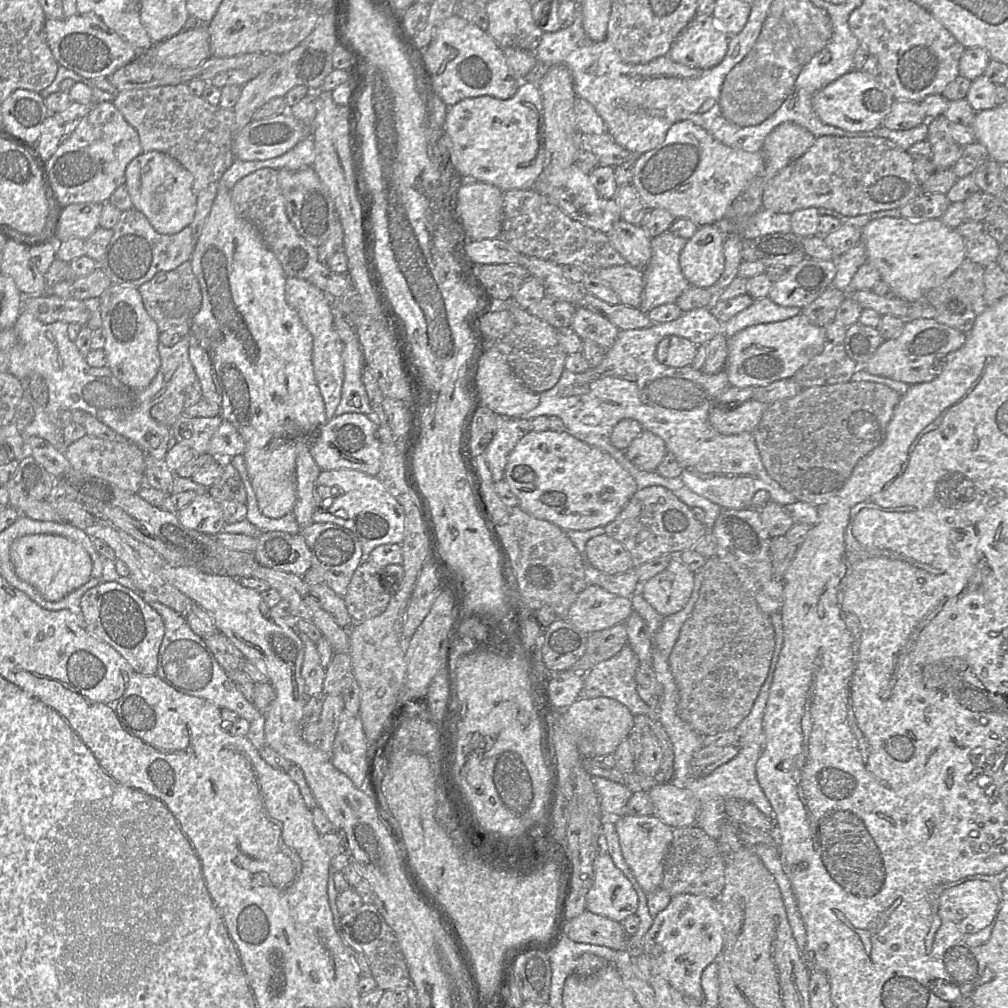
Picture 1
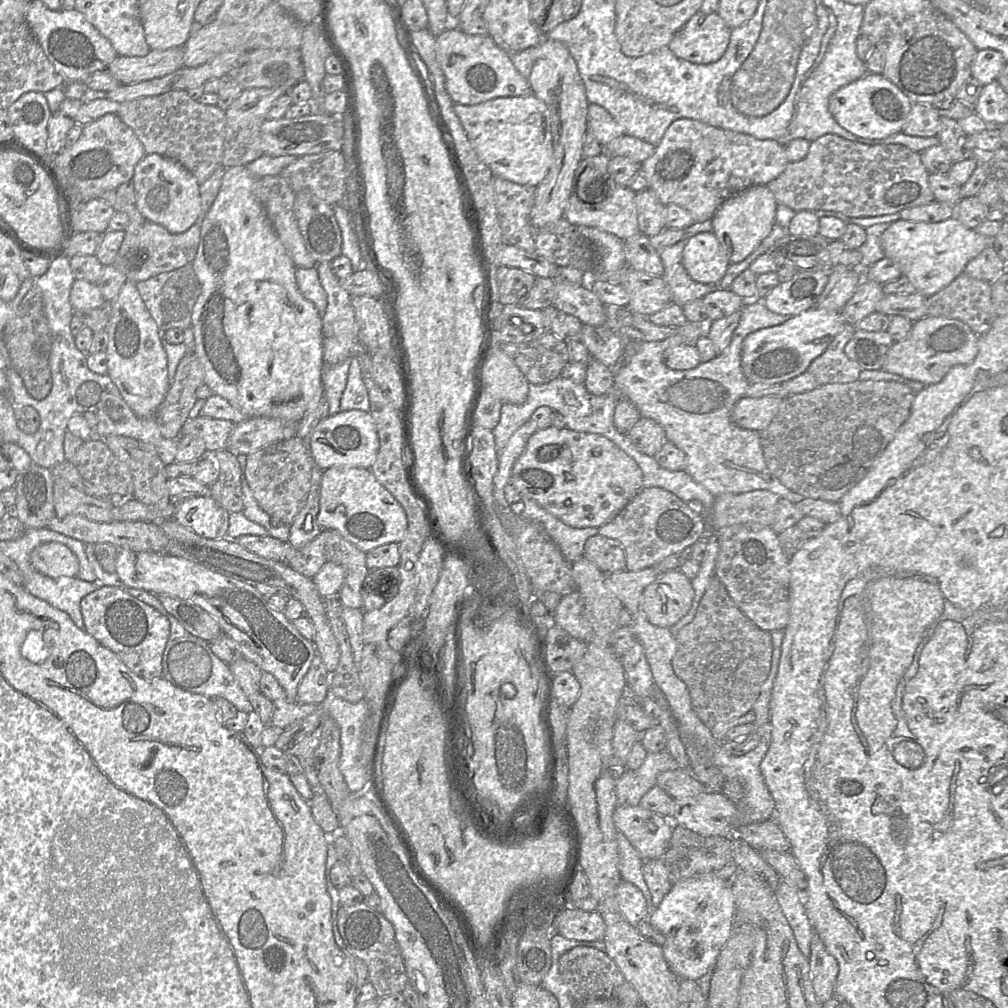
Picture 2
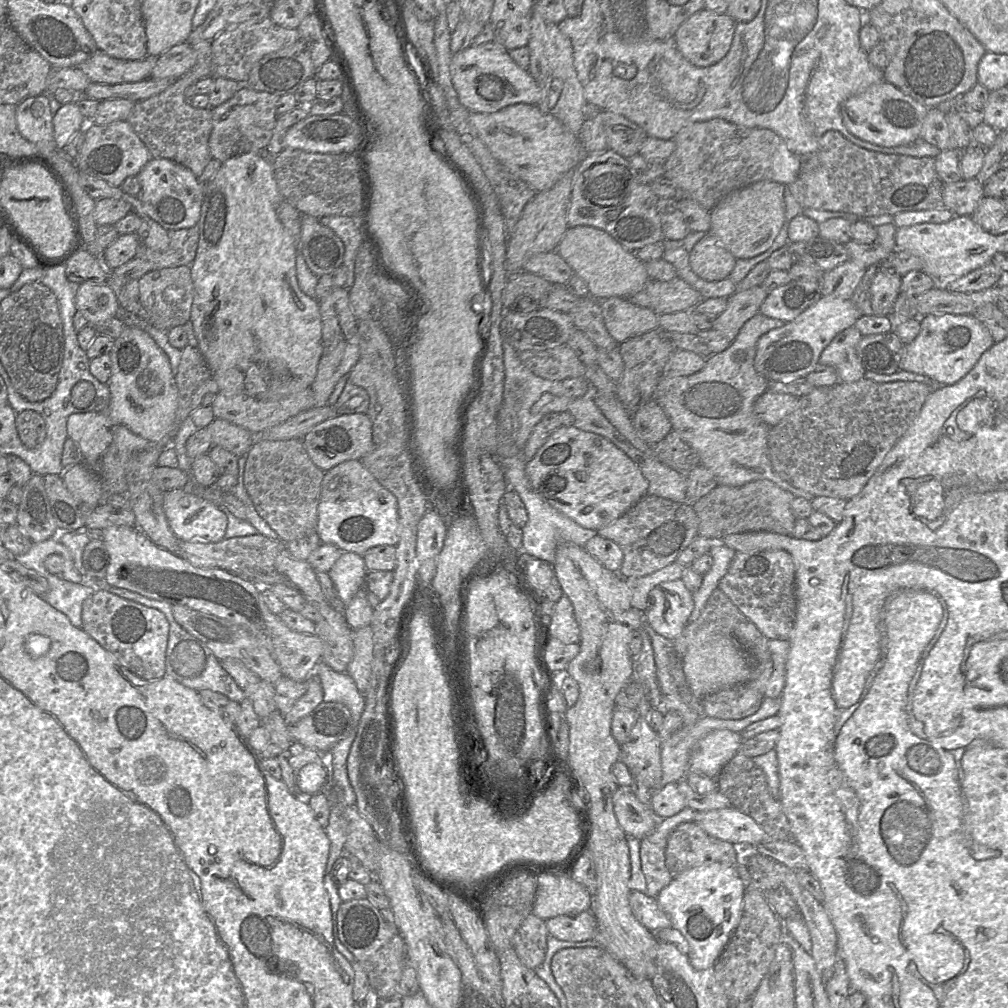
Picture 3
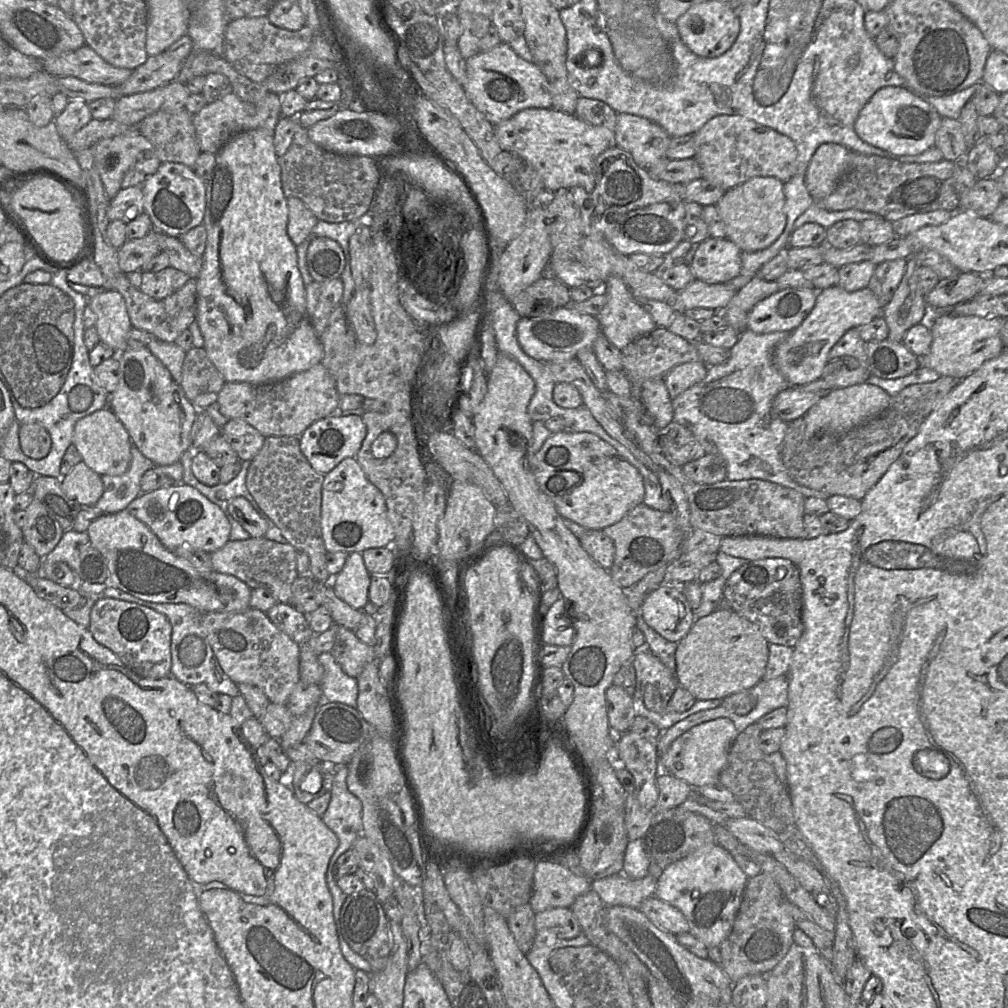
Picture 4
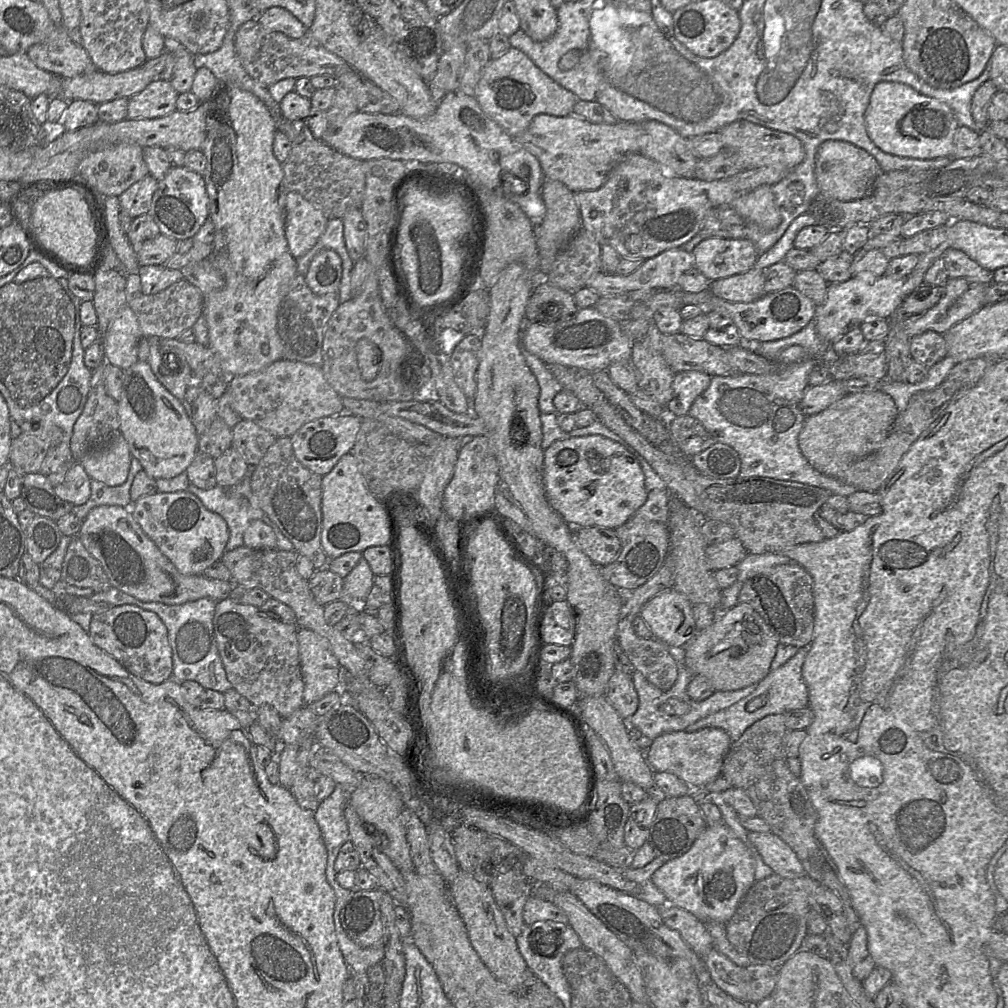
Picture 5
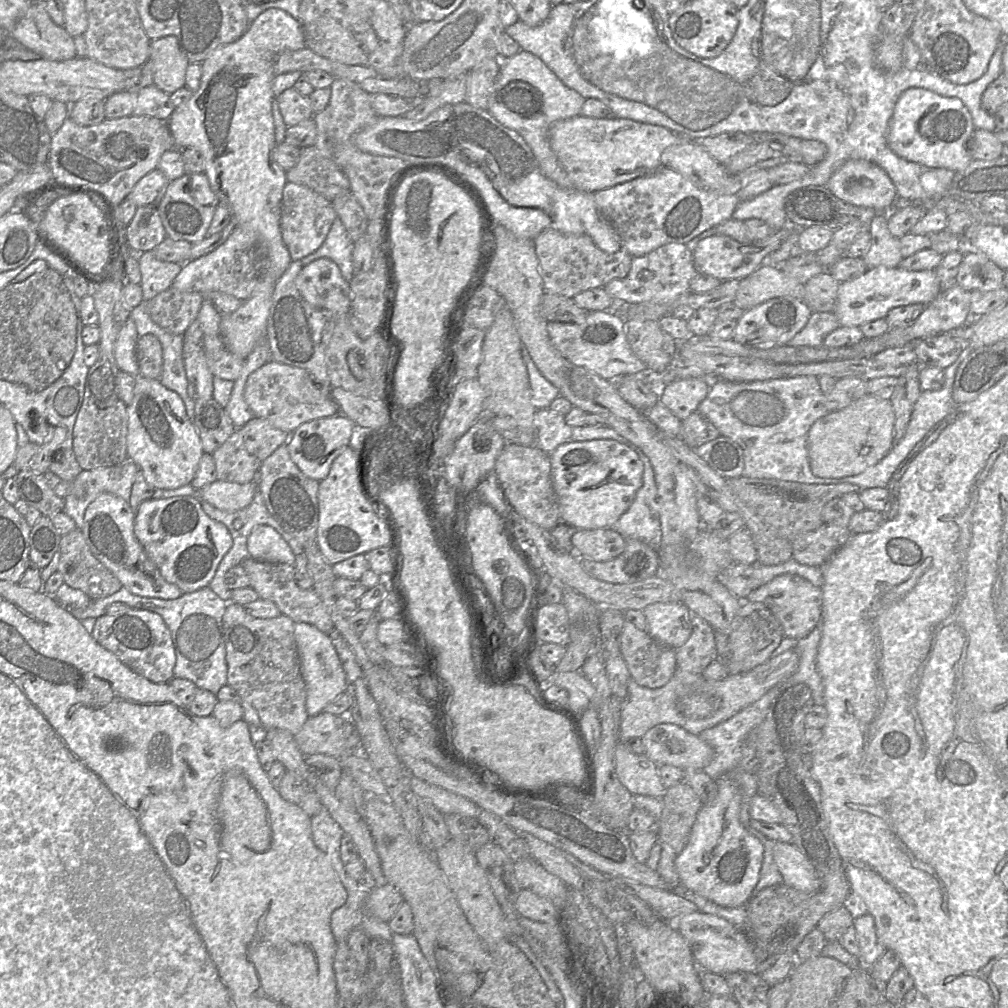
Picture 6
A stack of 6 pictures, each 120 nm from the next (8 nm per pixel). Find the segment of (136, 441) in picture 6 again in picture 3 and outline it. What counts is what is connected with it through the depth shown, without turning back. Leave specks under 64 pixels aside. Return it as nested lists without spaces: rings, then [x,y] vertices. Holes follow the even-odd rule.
[[[131,326],[113,341],[108,355],[111,376],[106,384],[110,391],[107,417],[112,425],[123,425],[152,443],[172,443],[177,433],[178,388],[167,355],[148,333]]]

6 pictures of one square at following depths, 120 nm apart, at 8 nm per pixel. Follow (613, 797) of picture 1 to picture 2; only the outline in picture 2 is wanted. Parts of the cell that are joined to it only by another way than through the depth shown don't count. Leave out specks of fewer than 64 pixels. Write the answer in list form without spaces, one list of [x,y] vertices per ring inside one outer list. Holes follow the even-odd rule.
[[[668,750],[658,753],[647,753],[644,763],[637,770],[627,770],[618,780],[615,780],[617,806],[637,806],[642,797],[654,786],[660,773],[678,768],[678,765]]]

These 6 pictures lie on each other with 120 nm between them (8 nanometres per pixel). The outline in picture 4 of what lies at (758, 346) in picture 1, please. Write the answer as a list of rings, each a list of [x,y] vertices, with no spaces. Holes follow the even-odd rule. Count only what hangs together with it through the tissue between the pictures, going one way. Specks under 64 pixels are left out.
[[[839,286],[819,290],[815,306],[802,324],[789,333],[774,350],[773,363],[791,386],[804,386],[822,377],[828,354],[850,329],[867,324],[881,315],[883,306],[868,288],[848,292]]]

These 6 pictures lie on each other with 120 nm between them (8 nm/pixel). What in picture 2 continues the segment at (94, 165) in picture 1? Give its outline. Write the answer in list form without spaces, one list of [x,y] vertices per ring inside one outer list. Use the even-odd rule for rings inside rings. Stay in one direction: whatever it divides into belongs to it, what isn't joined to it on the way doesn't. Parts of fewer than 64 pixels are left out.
[[[108,113],[84,125],[80,138],[72,147],[65,148],[64,144],[64,149],[53,157],[52,169],[65,195],[72,201],[66,188],[75,188],[85,202],[101,198],[103,193],[116,190],[121,184],[132,180],[136,165],[145,155],[145,149],[134,131],[120,119],[118,114]]]

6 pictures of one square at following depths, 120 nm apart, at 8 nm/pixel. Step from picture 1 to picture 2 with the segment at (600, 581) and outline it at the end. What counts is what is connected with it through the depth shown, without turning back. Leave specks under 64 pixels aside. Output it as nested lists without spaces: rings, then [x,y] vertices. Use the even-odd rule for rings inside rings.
[[[645,568],[639,571],[624,569],[606,574],[610,589],[631,615],[637,612],[644,589],[654,582],[659,575],[660,573],[656,568]]]

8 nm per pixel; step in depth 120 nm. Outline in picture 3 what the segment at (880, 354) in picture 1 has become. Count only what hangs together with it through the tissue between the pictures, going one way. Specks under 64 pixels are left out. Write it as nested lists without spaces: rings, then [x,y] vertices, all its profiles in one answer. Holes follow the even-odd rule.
[[[927,315],[920,319],[918,336],[907,345],[903,345],[899,370],[913,372],[930,377],[938,386],[952,385],[967,375],[976,365],[982,354],[995,342],[989,330],[972,315]]]

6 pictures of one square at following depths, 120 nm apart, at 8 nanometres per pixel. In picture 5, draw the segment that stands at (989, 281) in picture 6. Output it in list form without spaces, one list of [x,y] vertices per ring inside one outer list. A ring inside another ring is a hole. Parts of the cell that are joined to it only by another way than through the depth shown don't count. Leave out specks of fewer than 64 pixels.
[[[948,249],[941,256],[950,279],[963,278],[969,282],[991,284],[993,273],[970,259],[964,252]]]

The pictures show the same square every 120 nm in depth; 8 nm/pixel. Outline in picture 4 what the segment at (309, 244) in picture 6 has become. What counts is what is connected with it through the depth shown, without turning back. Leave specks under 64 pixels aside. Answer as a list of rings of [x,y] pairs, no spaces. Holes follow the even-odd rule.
[[[287,197],[287,234],[295,246],[300,245],[312,232],[319,219],[296,197]]]

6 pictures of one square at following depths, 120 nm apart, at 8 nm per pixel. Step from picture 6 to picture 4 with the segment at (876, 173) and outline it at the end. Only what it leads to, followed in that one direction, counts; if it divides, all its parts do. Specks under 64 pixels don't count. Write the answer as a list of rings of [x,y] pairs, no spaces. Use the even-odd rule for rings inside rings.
[[[823,143],[815,150],[805,174],[806,189],[815,202],[829,196],[850,170],[852,153],[835,143]]]

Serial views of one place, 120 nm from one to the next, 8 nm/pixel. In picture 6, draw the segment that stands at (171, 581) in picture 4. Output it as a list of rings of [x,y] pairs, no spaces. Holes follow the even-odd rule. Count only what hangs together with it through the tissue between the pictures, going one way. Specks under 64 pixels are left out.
[[[102,493],[91,502],[85,511],[81,528],[91,553],[134,595],[163,600],[181,597],[183,592],[163,578],[137,540],[134,534],[135,513],[126,500],[110,493]]]

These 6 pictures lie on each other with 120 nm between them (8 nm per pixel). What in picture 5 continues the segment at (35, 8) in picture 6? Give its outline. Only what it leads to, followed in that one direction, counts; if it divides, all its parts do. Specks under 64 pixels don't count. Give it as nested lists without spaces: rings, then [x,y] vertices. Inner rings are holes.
[[[62,24],[56,25],[43,42],[31,46],[27,55],[42,70],[62,78],[98,70],[84,47],[72,41]]]

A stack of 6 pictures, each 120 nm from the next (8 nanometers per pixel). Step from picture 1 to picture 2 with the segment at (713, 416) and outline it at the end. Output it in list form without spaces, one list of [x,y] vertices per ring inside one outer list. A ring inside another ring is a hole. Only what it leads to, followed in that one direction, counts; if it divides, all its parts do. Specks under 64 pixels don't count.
[[[743,396],[735,404],[731,420],[740,428],[764,430],[777,414],[783,398],[777,396]]]

